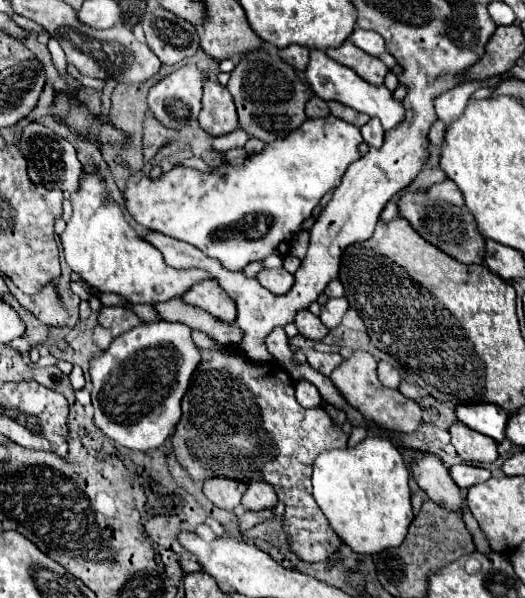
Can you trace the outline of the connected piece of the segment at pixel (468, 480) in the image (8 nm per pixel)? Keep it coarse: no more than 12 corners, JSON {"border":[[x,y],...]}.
{"border":[[467,464],[451,466],[453,482],[467,490],[487,482],[491,472]]}

